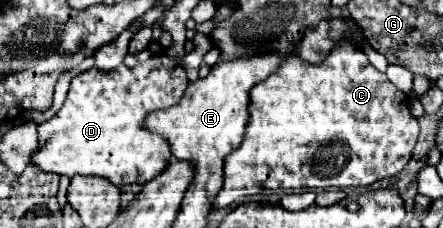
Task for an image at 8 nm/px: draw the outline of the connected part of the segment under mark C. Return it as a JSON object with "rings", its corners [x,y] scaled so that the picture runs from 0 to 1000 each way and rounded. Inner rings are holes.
{"rings":[[[763,184],[763,193],[754,202],[754,219],[740,237],[740,254],[736,254],[722,289],[718,289],[718,281],[695,281],[691,263],[682,263],[682,254],[673,254],[673,246],[655,246],[655,254],[637,263],[632,289],[628,289],[628,307],[623,307],[619,325],[609,325],[596,360],[578,368],[578,377],[564,395],[564,465],[560,465],[560,500],[564,500],[564,518],[560,518],[560,544],[555,544],[555,570],[551,570],[551,614],[546,614],[546,632],[542,632],[528,667],[519,667],[519,675],[506,693],[506,825],[497,833],[497,851],[492,851],[492,868],[488,868],[488,904],[483,904],[483,921],[506,912],[506,904],[515,904],[515,895],[524,895],[524,886],[533,886],[533,877],[542,877],[542,868],[551,868],[551,860],[587,851],[591,833],[623,833],[623,825],[786,825],[786,816],[835,816],[835,807],[844,807],[844,798],[853,798],[853,789],[867,789],[867,781],[885,781],[885,772],[894,772],[894,763],[921,719],[921,702],[930,693],[930,658],[935,658],[935,632],[939,632],[939,614],[944,614],[944,526],[939,526],[935,509],[926,509],[921,430],[916,430],[916,421],[912,421],[889,368],[880,368],[880,351],[871,342],[871,325],[853,316],[853,307],[831,272],[826,237],[822,237],[808,202],[790,202],[790,184]]]}

